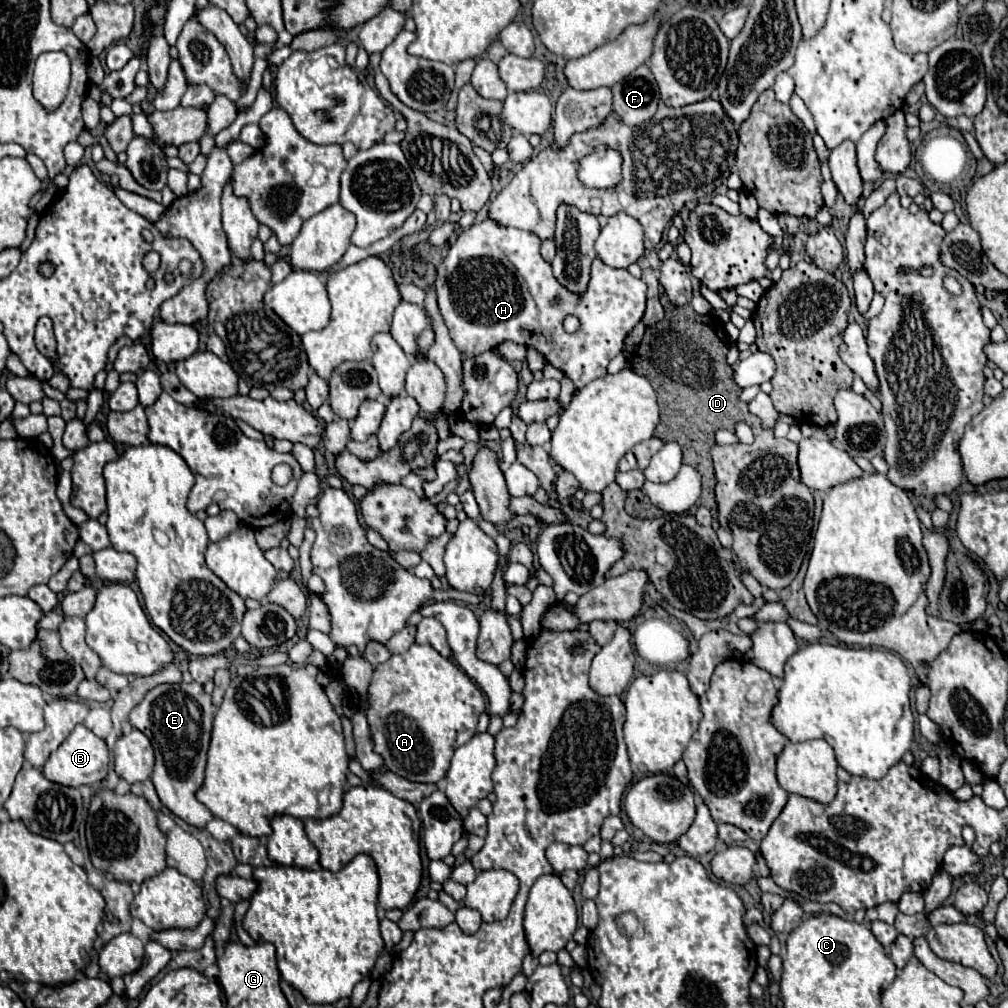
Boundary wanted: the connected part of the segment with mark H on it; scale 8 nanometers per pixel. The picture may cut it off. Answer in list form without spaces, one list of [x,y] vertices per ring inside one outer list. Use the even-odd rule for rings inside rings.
[[[492,219],[462,231],[438,267],[434,287],[438,293],[440,313],[460,353],[478,355],[498,347],[504,341],[522,343],[526,347],[538,349],[546,361],[564,371],[578,389],[606,375],[606,365],[622,351],[626,335],[646,311],[646,285],[642,279],[632,277],[626,269],[612,269],[596,259],[586,293],[572,295],[554,279],[552,267],[540,255],[540,239],[536,235],[512,227],[500,227]],[[566,315],[576,315],[580,319],[580,329],[568,339],[562,325]]]

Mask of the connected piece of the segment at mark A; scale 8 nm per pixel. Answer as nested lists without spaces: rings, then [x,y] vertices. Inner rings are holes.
[[[412,643],[402,655],[394,655],[384,665],[374,667],[374,677],[368,689],[370,707],[366,709],[368,725],[374,735],[374,751],[384,757],[386,769],[418,783],[438,783],[446,777],[454,749],[476,735],[476,723],[486,709],[482,691],[458,669],[450,659],[444,659],[432,645]]]

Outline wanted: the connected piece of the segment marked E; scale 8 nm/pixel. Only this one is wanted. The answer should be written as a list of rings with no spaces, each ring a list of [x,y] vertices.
[[[196,681],[158,685],[150,693],[146,693],[140,705],[130,711],[130,723],[140,729],[152,741],[154,747],[156,765],[152,771],[152,783],[158,791],[160,801],[170,809],[170,813],[198,829],[204,829],[206,823],[214,817],[196,799],[196,793],[204,781],[206,753],[210,745],[214,713],[216,707],[212,705],[210,695],[206,695],[202,685]]]

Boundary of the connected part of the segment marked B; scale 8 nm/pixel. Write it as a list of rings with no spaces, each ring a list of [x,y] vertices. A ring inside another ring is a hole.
[[[76,725],[74,731],[66,737],[66,741],[48,757],[42,773],[46,779],[54,783],[80,787],[80,785],[100,783],[108,773],[108,763],[110,763],[110,757],[108,757],[106,743],[98,735],[94,735],[90,729],[86,729],[84,725]]]

